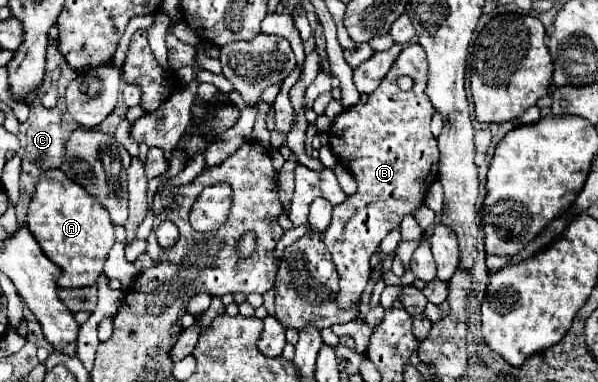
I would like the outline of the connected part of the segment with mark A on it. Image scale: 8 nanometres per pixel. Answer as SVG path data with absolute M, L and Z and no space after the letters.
M50 168L38 178L28 204L26 226L42 252L62 268L64 274L58 278L62 288L96 284L114 244L114 226L106 214L106 208L94 202L94 198L90 198L90 194L86 194L86 190L82 190L74 180L66 178L62 170Z

